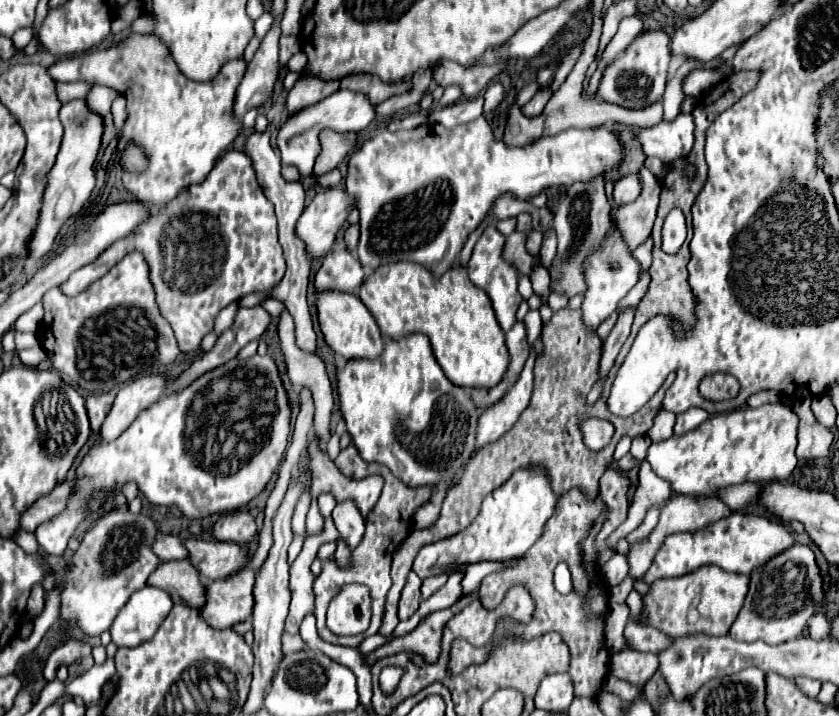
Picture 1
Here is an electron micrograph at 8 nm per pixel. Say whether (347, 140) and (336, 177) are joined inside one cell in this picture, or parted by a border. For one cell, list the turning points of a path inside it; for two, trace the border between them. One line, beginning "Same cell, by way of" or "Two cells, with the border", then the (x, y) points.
Two cells, with the border (313, 172), (316, 173), (318, 176), (322, 176), (339, 167)

